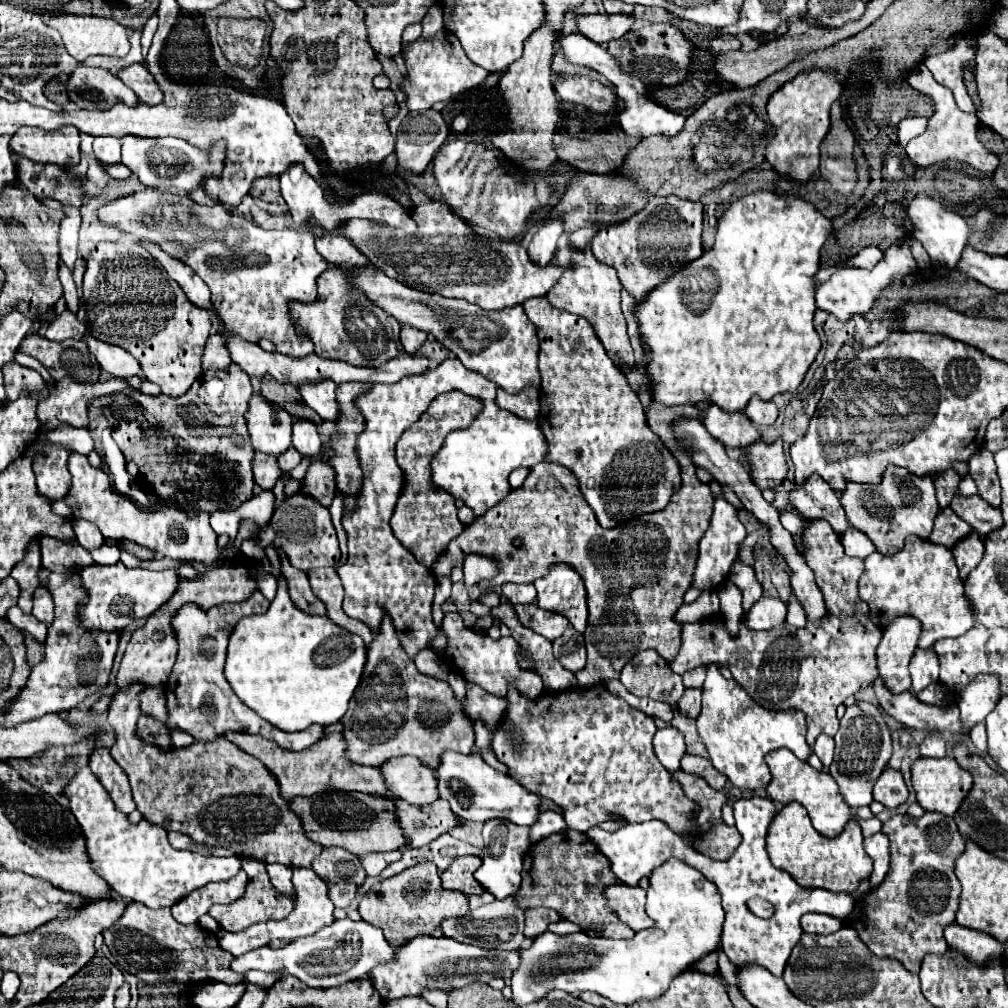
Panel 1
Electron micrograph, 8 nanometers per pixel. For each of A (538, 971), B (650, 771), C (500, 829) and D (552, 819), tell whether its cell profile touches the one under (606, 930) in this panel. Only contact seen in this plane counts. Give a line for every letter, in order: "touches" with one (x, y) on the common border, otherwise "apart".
A: touches (607, 937)
B: touches (576, 830)
C: touches (521, 869)
D: touches (542, 840)

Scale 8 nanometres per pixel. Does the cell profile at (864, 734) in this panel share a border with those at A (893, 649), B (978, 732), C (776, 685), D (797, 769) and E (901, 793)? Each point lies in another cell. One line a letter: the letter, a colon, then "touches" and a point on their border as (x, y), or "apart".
A: apart
B: apart
C: touches (838, 728)
D: touches (840, 791)
E: touches (875, 781)

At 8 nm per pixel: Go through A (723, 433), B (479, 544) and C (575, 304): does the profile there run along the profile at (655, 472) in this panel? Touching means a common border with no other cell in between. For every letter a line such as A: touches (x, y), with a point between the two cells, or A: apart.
A: apart
B: touches (582, 495)
C: touches (592, 329)

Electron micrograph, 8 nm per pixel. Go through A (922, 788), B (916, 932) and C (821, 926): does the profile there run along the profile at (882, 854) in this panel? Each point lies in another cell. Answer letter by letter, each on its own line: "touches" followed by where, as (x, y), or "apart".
A: apart
B: touches (889, 859)
C: apart

